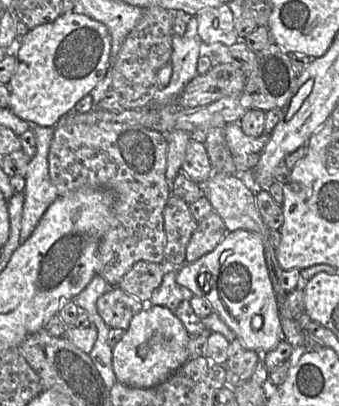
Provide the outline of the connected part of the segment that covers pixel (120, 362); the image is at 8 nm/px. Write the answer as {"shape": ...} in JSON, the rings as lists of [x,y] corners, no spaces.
{"shape":[[[160,305],[146,306],[130,321],[122,339],[112,348],[112,367],[116,382],[131,388],[153,388],[190,360],[191,335],[170,309]]]}

